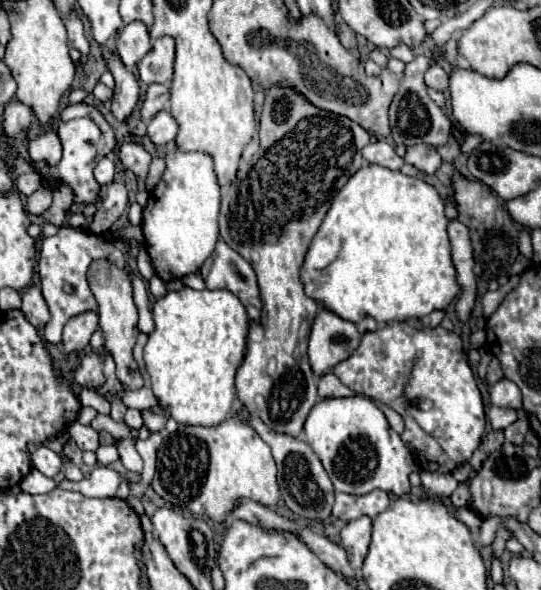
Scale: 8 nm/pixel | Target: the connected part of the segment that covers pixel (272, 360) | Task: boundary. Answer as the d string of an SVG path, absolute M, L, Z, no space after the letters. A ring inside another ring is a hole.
M270 88L266 90L266 104L262 108L262 118L260 118L260 150L256 152L256 156L252 156L250 162L246 162L238 174L236 174L236 180L230 184L230 188L224 192L222 196L222 208L220 208L220 236L224 238L226 244L230 244L236 252L240 252L240 242L250 242L252 250L258 252L258 262L254 262L254 270L256 270L256 276L258 276L258 286L260 286L260 298L262 298L262 320L258 324L252 322L250 326L250 334L248 334L248 344L246 344L246 358L242 362L242 366L238 368L238 374L236 374L236 392L238 392L238 400L242 404L242 408L248 412L248 414L256 414L256 408L258 408L258 416L260 420L274 432L280 432L280 434L288 434L288 436L300 436L302 432L302 424L310 412L310 408L316 404L318 400L318 386L316 386L316 374L312 372L310 368L310 362L308 362L308 354L306 354L306 346L308 346L308 334L310 334L310 328L312 328L312 320L318 312L318 302L312 300L310 296L304 294L304 284L300 280L300 268L304 264L304 256L308 252L308 244L312 242L312 236L318 232L336 192L340 192L340 188L344 188L344 184L350 180L350 176L354 176L362 166L364 166L364 158L362 158L362 148L370 142L370 134L356 122L352 122L350 118L344 118L344 116L336 116L336 114L330 114L330 112L324 112L324 110L318 110L316 106L312 106L310 102L306 102L300 94L296 94L294 90L286 88ZM234 238L240 238L238 244L234 244Z

